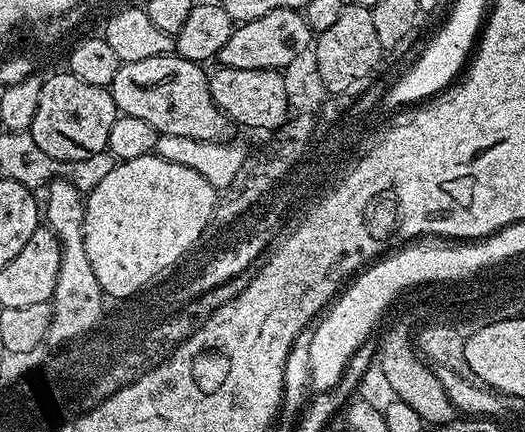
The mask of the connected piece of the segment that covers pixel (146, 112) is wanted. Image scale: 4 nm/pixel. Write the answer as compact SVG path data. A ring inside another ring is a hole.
M183 55L148 57L145 61L121 64L108 88L119 112L128 117L148 121L159 135L192 137L196 141L222 141L232 130L225 113L212 101L210 80L199 64L188 61Z

